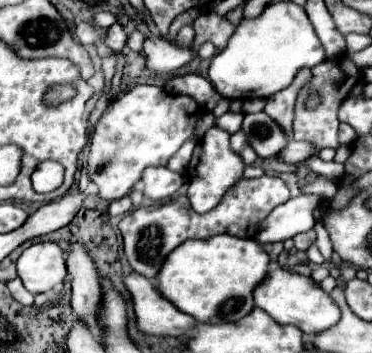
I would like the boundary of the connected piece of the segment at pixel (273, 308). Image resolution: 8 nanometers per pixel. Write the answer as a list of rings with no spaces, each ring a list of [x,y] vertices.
[[[275,268],[267,272],[265,282],[259,282],[259,288],[255,288],[255,306],[265,310],[275,322],[293,324],[307,336],[333,326],[341,316],[337,304],[331,302],[331,296],[325,294],[317,282],[287,268]]]

